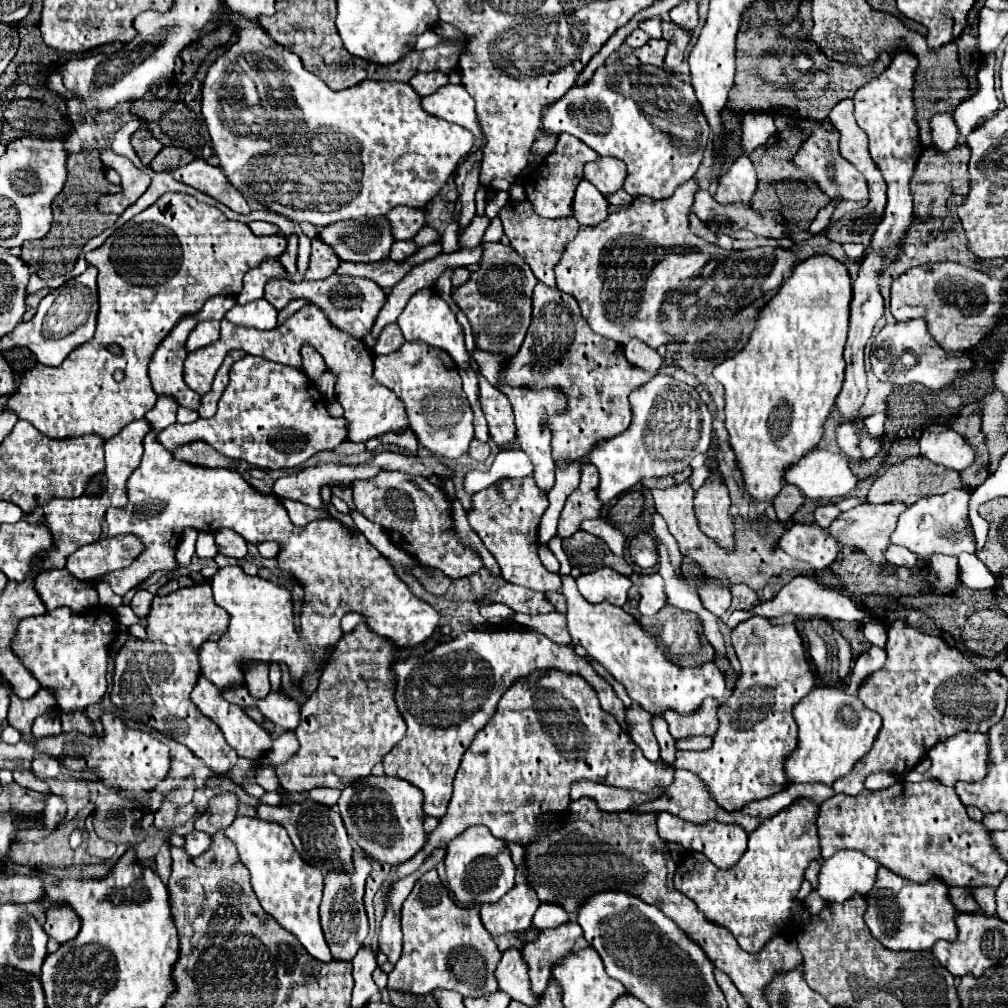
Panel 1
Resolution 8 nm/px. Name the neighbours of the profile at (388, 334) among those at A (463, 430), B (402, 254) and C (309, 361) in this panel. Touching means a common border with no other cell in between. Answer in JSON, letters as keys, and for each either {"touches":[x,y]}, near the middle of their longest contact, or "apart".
{"A":{"touches":[392,352]},"B":"apart","C":"apart"}

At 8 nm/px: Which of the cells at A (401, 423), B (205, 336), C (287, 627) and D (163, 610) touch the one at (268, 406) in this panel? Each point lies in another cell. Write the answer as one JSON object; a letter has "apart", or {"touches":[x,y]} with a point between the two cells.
{"A":{"touches":[273,361]},"B":"apart","C":{"touches":[163,446]},"D":"apart"}

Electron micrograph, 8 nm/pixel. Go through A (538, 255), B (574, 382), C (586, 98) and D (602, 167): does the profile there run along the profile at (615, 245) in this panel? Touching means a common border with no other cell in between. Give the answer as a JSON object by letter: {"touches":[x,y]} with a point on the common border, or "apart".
{"A":{"touches":[562,255]},"B":{"touches":[586,319]},"C":{"touches":[667,196]},"D":"apart"}

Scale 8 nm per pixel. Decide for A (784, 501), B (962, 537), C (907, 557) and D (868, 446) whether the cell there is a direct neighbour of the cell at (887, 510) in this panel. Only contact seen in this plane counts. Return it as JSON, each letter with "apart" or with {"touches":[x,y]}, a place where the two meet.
{"A":"apart","B":{"touches":[896,524]},"C":{"touches":[885,554]},"D":"apart"}

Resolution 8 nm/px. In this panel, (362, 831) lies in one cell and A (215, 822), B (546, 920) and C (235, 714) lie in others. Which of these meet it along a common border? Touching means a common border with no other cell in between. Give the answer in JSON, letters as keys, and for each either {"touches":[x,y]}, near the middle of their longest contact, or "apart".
{"A":"apart","B":"apart","C":"apart"}

